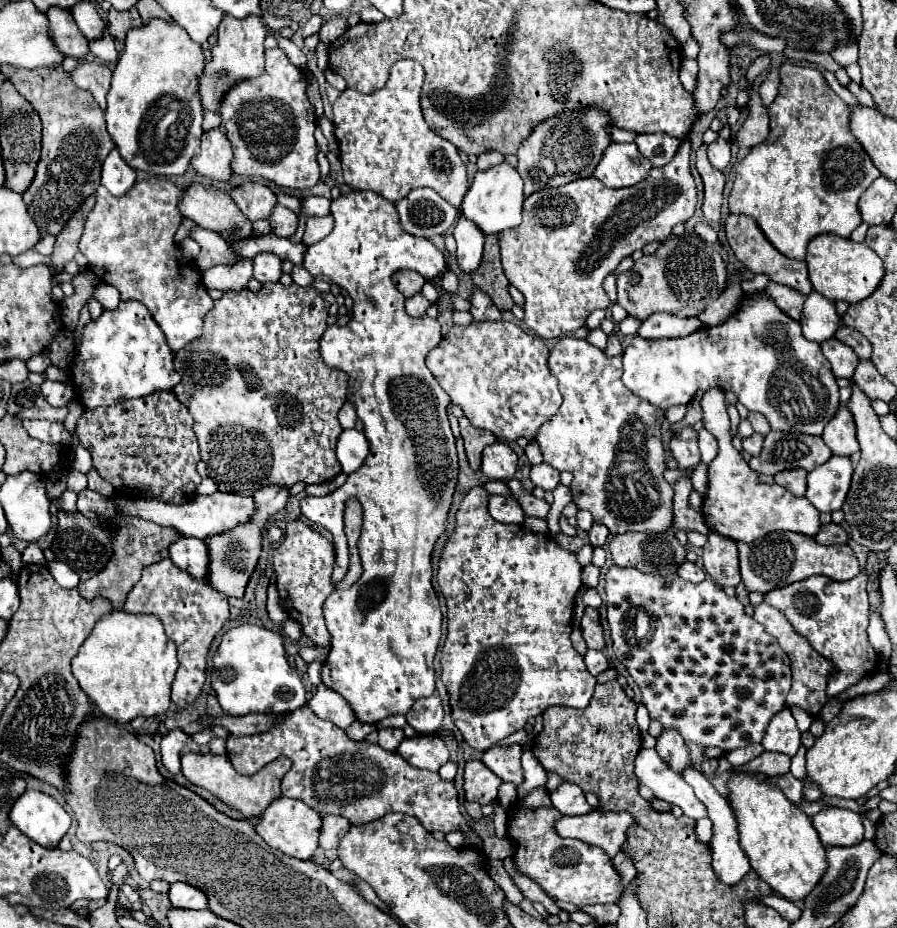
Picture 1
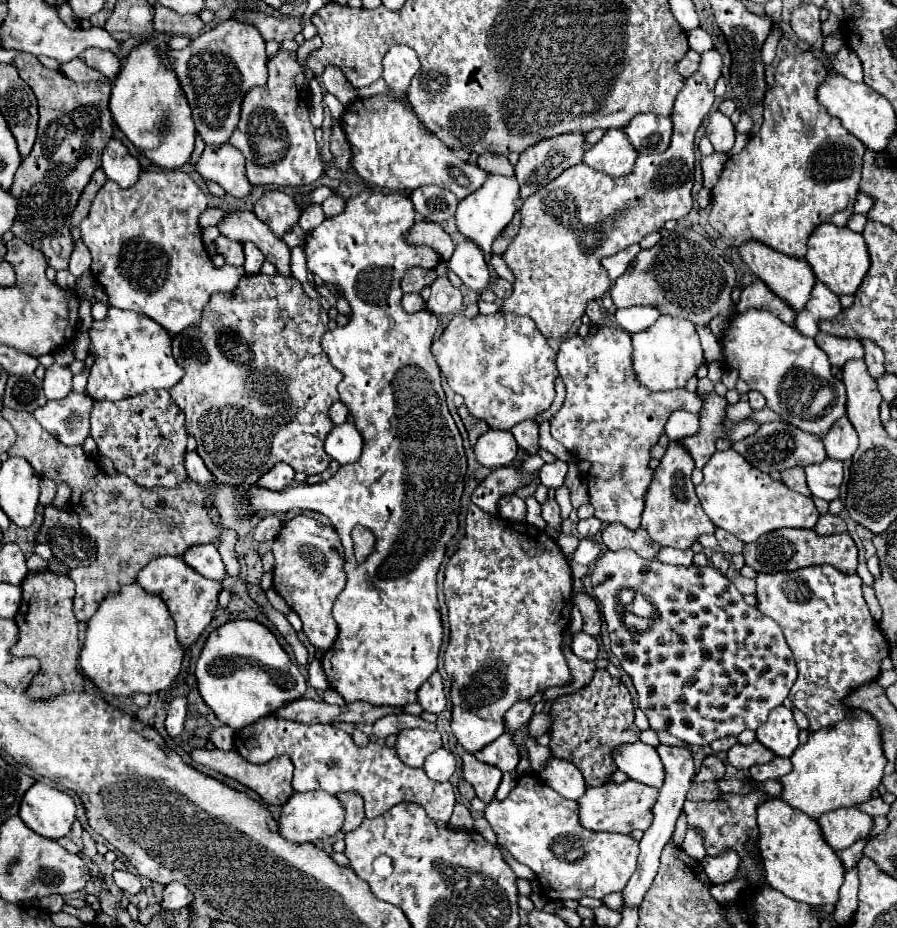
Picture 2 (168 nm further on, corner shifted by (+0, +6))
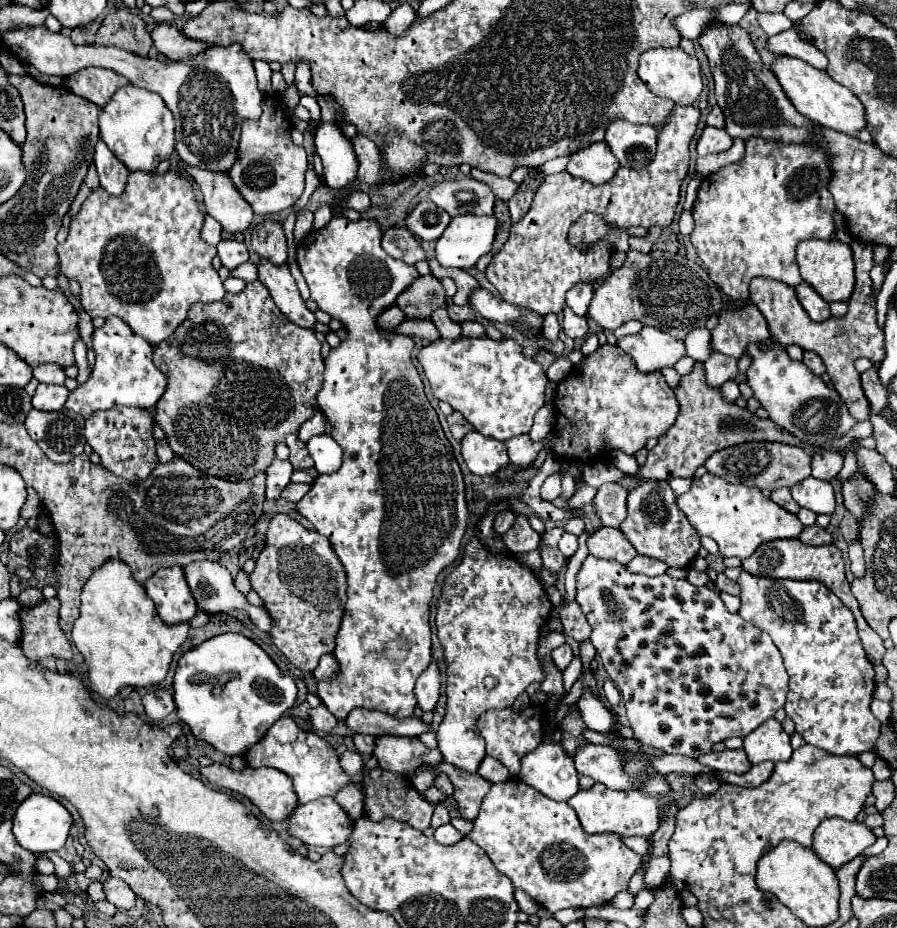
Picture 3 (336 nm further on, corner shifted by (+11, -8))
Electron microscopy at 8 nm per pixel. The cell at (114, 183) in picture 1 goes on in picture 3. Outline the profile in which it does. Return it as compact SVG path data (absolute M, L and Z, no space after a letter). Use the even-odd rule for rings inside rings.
M98 140L96 144L96 156L94 156L94 164L98 168L98 176L100 176L100 186L112 194L112 196L120 196L126 188L126 178L128 178L128 168L108 150L108 146Z

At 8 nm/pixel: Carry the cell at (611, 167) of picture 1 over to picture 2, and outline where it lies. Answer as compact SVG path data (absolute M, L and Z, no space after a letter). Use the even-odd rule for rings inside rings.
M607 130L605 136L587 148L583 162L609 176L623 176L633 170L637 152L623 130Z

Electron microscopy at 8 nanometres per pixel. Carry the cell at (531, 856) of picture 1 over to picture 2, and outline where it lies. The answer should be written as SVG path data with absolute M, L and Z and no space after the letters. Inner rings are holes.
M535 772L521 774L517 778L515 788L509 792L505 800L493 800L483 810L485 818L489 820L497 844L503 846L517 862L529 866L541 888L549 900L579 900L581 896L605 898L611 892L619 892L627 886L627 880L635 872L637 856L639 856L639 842L629 834L617 832L591 832L579 824L579 806L573 800L559 796L551 786L543 784L543 780Z

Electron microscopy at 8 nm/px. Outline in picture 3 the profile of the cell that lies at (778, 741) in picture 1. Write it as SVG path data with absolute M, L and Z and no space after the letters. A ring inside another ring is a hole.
M770 718L744 738L744 752L752 764L788 760L792 756L790 736L782 730L778 720Z

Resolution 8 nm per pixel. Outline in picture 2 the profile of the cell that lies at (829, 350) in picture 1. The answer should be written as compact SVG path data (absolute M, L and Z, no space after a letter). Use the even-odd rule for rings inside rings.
M819 332L815 336L815 342L829 356L831 364L837 368L841 368L847 360L863 358L863 354L865 354L863 344L859 340L851 340L851 338L835 338L831 334Z

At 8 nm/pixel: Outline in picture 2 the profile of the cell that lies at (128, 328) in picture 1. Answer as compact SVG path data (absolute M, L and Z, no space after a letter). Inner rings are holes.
M111 306L105 320L93 322L89 336L97 360L91 366L85 392L93 400L117 402L147 390L169 390L183 378L183 368L171 354L171 334L143 314Z

